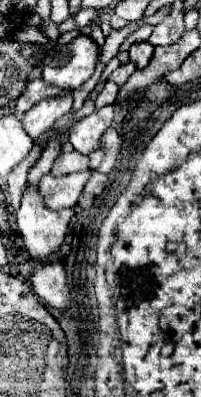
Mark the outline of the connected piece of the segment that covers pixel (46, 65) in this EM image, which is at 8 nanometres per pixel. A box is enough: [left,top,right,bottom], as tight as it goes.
[41,34,97,90]

